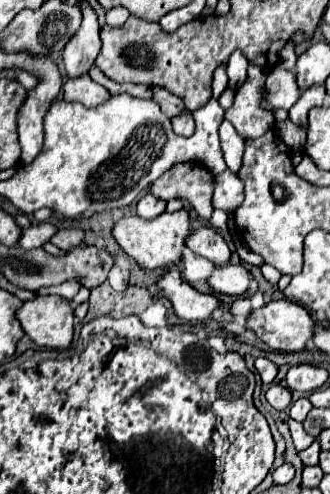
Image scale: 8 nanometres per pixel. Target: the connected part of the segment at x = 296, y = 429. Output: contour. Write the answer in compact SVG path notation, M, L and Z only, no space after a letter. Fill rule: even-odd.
M288 421L288 425L290 425L290 433L292 433L292 441L294 441L294 447L296 447L296 451L302 451L302 449L306 449L306 447L310 447L310 443L314 441L314 437L312 435L308 435L304 429L302 429L302 423L298 423L298 421Z

